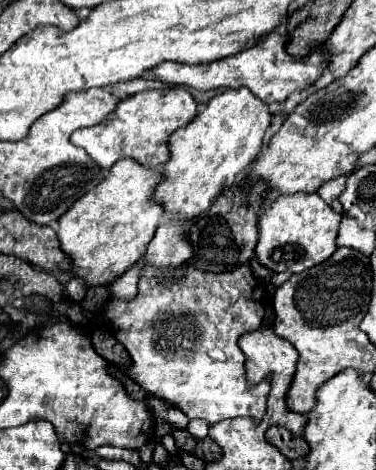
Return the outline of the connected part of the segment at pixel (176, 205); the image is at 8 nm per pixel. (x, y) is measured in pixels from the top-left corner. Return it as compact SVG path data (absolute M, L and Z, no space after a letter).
M247 88L227 90L211 98L207 108L197 114L193 122L171 134L167 142L171 156L161 168L163 180L153 192L153 202L161 204L171 220L191 220L207 212L211 202L225 188L233 186L235 178L255 160L269 124L271 114L267 104L255 98Z

